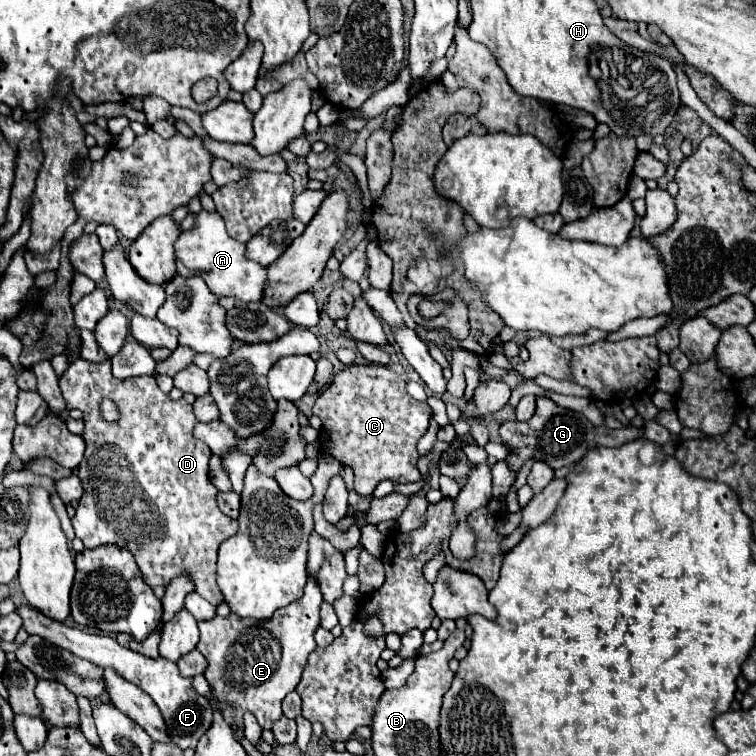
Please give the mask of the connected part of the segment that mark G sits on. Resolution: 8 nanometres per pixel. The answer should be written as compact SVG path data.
M538 397L536 413L530 421L506 421L500 425L500 439L504 447L510 451L506 463L510 471L518 473L526 461L542 461L550 465L554 471L562 467L570 467L578 463L592 447L598 445L596 427L582 415L570 409L556 405L550 397Z

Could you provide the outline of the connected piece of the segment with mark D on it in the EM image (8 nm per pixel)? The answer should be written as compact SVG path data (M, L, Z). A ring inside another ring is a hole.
M78 357L60 377L60 389L66 399L66 409L80 409L84 413L86 425L82 435L86 441L86 453L78 467L84 495L76 515L72 517L76 537L82 539L86 549L94 549L106 543L122 545L128 549L150 587L166 585L170 579L188 573L196 585L196 593L212 605L218 605L222 601L222 593L216 583L218 549L238 531L238 521L226 517L216 505L218 489L208 477L208 461L212 453L206 443L194 439L194 427L198 421L194 419L192 405L188 405L184 399L172 401L170 395L160 391L154 377L142 375L126 381L116 379L112 375L110 359L102 363L86 363L86 359ZM102 399L116 403L120 411L118 421L110 423L102 419Z

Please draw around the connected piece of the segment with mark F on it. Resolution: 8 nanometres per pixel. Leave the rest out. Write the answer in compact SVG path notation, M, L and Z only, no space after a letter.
M22 607L20 617L24 621L24 629L30 635L40 635L44 639L48 639L50 643L68 649L70 653L82 657L82 659L90 659L92 663L100 665L100 667L114 667L124 679L128 679L130 683L134 683L136 687L140 687L144 693L148 693L154 703L160 707L162 717L166 721L166 729L168 729L168 737L172 743L176 743L180 749L196 749L198 739L208 731L210 723L212 723L212 707L208 705L208 699L198 695L192 687L192 679L186 679L178 673L178 665L174 661L168 659L150 659L146 655L138 655L134 651L130 651L128 647L118 645L118 641L110 635L94 635L82 629L74 629L74 627L66 627L64 623L58 621L50 621L46 615L42 615L36 609L30 607Z

